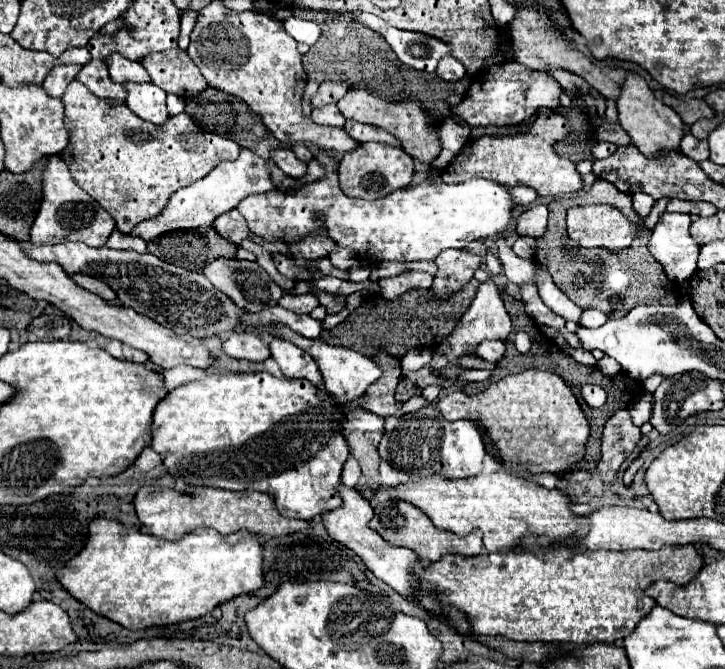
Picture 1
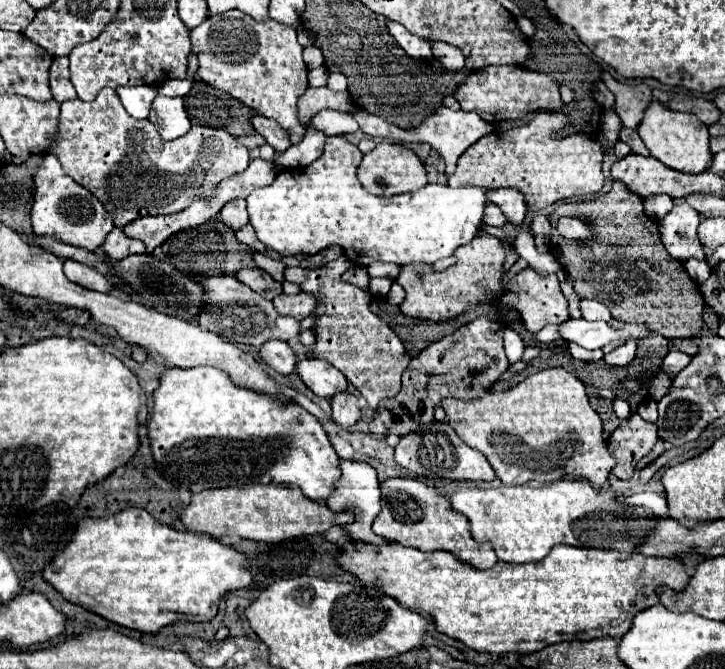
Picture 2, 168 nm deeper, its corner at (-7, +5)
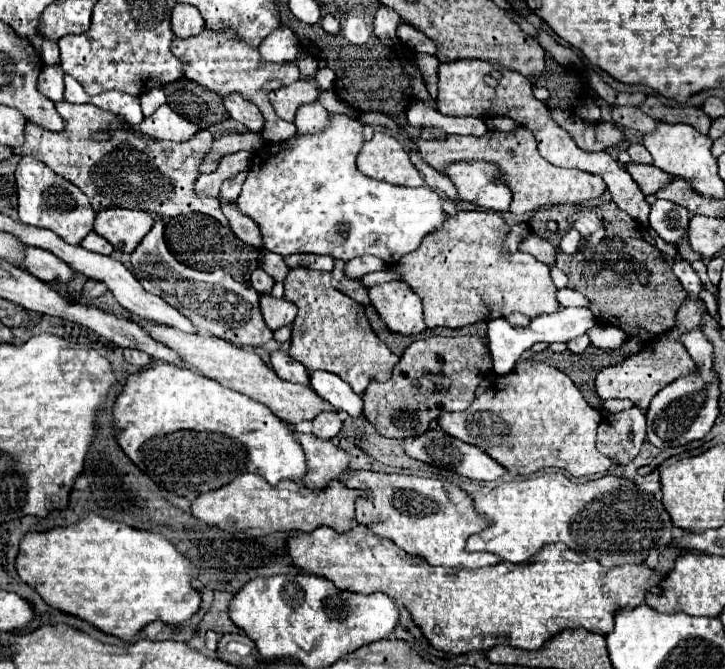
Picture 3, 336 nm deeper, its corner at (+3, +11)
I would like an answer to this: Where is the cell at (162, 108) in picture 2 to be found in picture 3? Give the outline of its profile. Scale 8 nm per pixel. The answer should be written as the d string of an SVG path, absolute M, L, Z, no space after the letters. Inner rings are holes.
M162 105L152 117L144 119L138 129L150 137L156 139L168 139L168 141L188 141L198 133L198 125L186 121L178 113L174 113L168 105Z

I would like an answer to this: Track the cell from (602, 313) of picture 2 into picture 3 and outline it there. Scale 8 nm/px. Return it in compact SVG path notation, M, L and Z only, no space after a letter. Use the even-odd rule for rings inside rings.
M558 289L556 299L562 307L588 307L588 299L572 289Z

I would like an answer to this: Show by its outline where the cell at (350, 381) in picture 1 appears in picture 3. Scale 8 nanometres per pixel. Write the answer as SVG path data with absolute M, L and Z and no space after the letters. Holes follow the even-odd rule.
M320 413L312 421L312 433L322 441L334 439L340 433L340 429L342 429L342 419L338 413Z

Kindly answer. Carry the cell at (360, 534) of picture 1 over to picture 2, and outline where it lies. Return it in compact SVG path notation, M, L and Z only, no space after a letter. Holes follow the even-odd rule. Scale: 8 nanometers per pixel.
M340 461L340 469L342 469L342 477L336 483L336 491L326 499L326 505L338 513L342 513L342 511L354 513L354 523L344 525L342 529L348 533L348 537L352 541L374 543L374 545L394 543L394 541L388 541L384 537L374 535L374 531L370 529L372 519L374 519L374 509L380 509L380 481L378 481L374 467L370 467L368 463L360 463L360 461Z

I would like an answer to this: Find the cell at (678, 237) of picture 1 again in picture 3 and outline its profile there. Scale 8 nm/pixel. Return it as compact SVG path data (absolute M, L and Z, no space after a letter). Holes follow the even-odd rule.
M658 199L650 209L648 223L664 241L676 245L688 229L688 219L690 219L690 213L686 209L682 209L676 203Z

